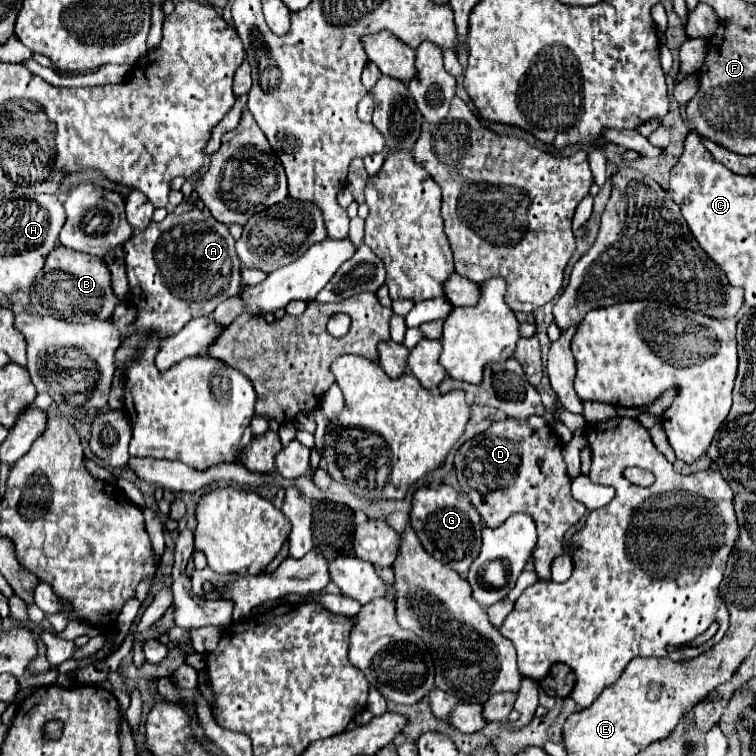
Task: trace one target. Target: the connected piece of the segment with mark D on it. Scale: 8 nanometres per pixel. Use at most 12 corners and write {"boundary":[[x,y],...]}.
{"boundary":[[540,416],[506,418],[456,452],[486,526],[526,512],[550,580],[586,514],[562,440]]}

